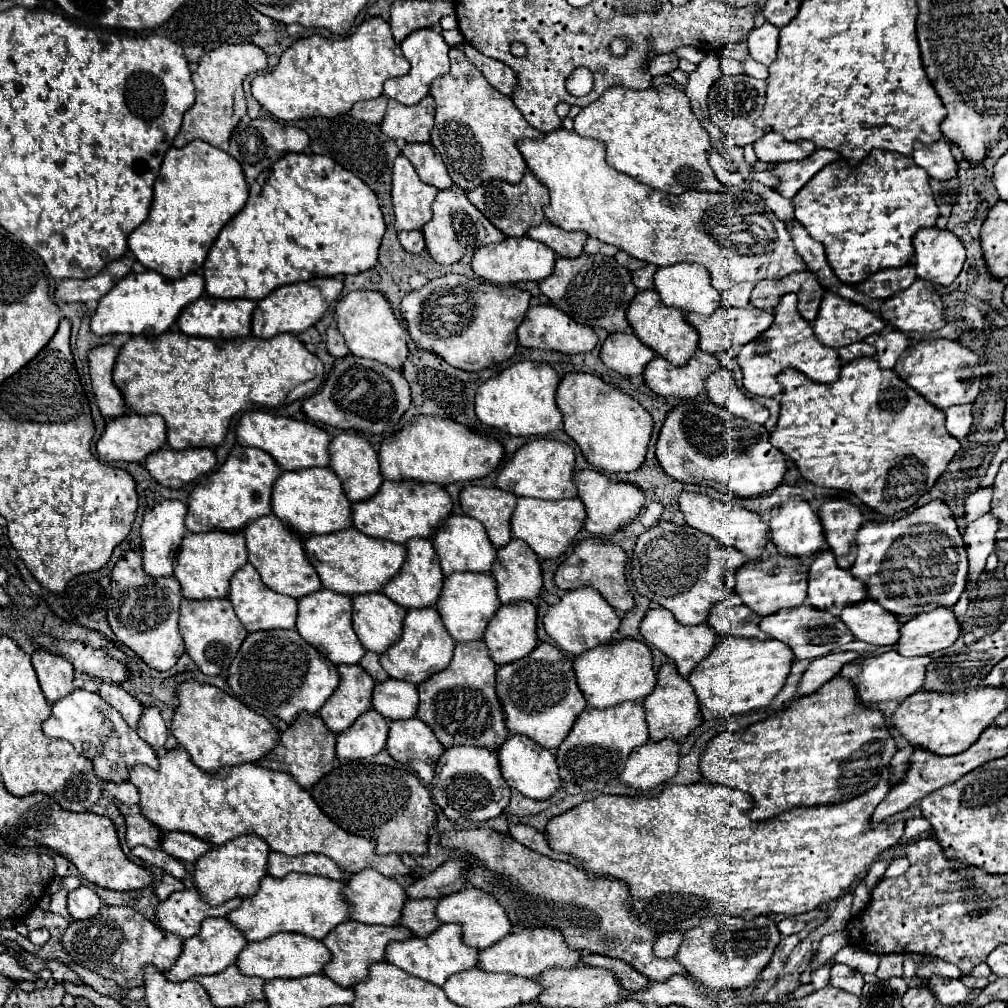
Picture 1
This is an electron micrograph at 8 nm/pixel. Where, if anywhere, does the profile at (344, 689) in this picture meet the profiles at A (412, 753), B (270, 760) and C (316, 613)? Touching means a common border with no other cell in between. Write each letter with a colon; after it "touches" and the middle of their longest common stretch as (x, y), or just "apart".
A: apart
B: touches (327, 725)
C: touches (347, 663)

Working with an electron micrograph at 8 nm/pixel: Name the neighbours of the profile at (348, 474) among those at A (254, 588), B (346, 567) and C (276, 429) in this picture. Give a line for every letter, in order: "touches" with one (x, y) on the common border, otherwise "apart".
A: apart
B: apart
C: touches (329, 451)

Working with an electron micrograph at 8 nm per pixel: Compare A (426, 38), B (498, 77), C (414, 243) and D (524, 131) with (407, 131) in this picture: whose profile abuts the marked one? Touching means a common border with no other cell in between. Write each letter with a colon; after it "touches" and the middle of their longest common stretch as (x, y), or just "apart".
A: touches (408, 104)
B: apart
C: apart
D: touches (434, 115)

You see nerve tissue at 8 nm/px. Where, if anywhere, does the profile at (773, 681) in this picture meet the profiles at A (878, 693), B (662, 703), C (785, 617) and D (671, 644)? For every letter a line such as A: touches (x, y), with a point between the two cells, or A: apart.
A: apart
B: touches (696, 697)
C: touches (784, 645)
D: touches (703, 658)

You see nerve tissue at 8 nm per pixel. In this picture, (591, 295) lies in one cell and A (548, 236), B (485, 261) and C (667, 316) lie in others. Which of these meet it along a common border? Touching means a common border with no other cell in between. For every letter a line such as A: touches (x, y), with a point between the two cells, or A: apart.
A: touches (569, 257)
B: touches (552, 272)
C: touches (628, 306)

